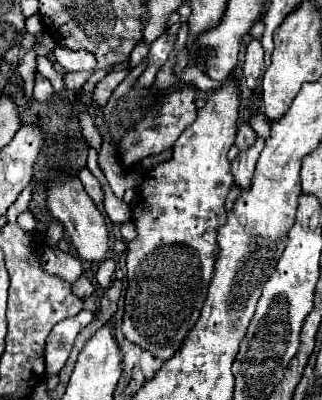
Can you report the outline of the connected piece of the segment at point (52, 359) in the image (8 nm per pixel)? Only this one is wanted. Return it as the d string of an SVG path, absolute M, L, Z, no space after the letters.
M82 311L76 317L70 317L58 325L54 325L48 341L46 341L46 377L60 373L74 345L76 335L94 319L90 311Z

